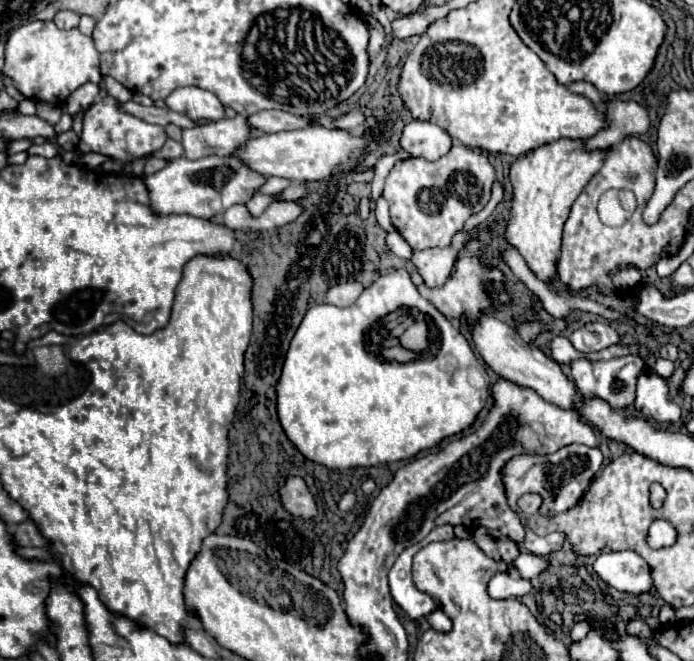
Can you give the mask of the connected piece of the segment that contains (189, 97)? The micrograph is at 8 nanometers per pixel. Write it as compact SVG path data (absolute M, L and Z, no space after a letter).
M186 86L186 88L176 88L168 98L166 106L178 114L186 114L190 120L222 120L224 118L224 104L220 104L218 96L196 88L196 86Z

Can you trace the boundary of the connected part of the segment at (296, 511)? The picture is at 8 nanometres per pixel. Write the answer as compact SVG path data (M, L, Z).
M288 478L280 490L280 498L296 518L312 518L316 514L314 498L302 478Z

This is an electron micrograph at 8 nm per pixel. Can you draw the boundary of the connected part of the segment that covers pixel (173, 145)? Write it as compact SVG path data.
M168 138L168 140L166 140L166 144L164 144L164 146L162 146L158 152L154 152L152 156L156 156L156 158L160 158L160 160L170 162L170 160L180 158L182 154L184 154L182 144L180 144L180 142L176 142L176 140L172 140L172 138Z

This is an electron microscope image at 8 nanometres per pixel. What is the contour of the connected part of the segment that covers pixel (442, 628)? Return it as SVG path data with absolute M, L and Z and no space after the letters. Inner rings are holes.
M442 610L430 612L430 614L428 614L428 622L430 622L430 626L432 626L434 630L438 630L438 632L448 632L448 630L452 628L450 618L448 618Z

